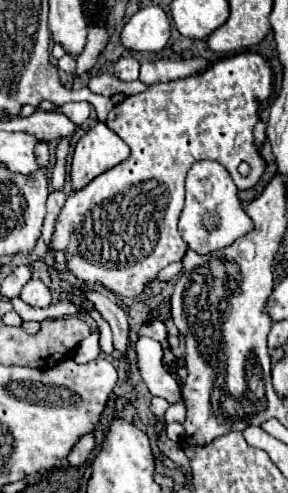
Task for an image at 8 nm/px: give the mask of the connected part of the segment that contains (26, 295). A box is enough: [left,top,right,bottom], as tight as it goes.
[21,278,51,308]

